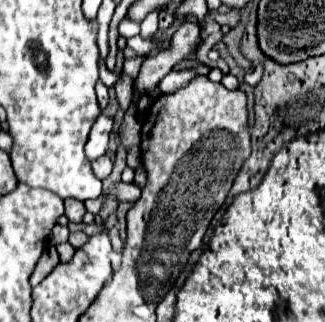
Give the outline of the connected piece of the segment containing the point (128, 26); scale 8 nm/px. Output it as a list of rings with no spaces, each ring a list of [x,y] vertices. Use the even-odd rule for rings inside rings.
[[[123,18],[123,20],[119,22],[119,34],[121,34],[123,38],[131,38],[131,36],[139,35],[139,22],[133,22],[133,20],[127,20],[127,18]]]

